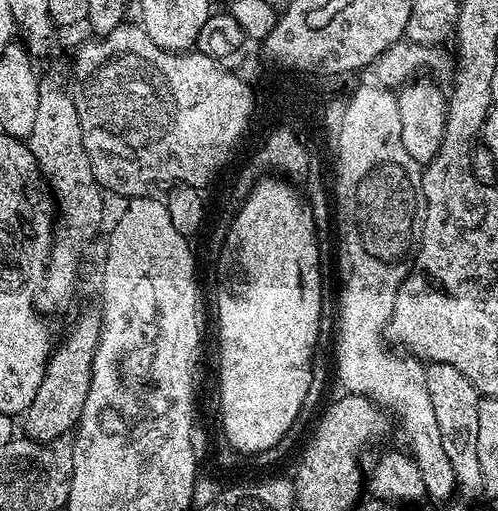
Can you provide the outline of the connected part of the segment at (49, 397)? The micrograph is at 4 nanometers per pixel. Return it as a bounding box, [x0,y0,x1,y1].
[22,309,100,445]

